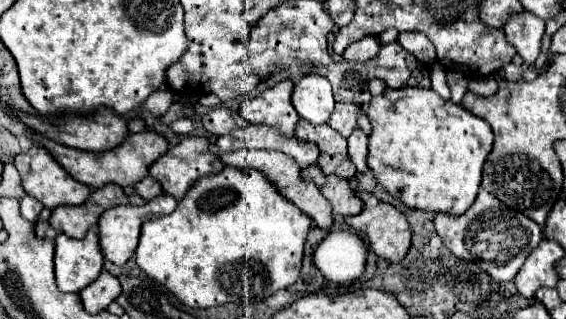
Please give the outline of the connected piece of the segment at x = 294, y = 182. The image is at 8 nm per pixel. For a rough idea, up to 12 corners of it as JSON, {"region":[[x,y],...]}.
{"region":[[279,151],[221,153],[225,167],[257,169],[317,227],[333,223],[331,205]]}

